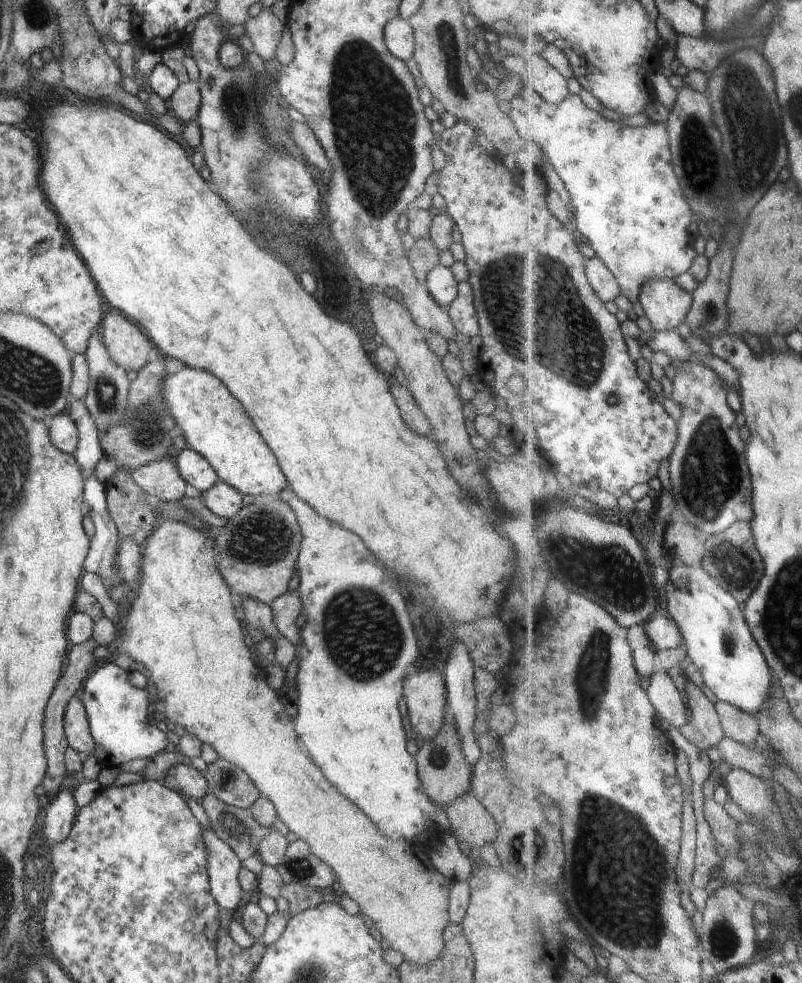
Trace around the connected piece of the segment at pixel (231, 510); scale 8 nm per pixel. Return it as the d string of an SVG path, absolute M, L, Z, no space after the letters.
M219 478L212 488L201 494L200 498L210 512L227 519L234 516L244 506L242 496L239 490L232 488Z

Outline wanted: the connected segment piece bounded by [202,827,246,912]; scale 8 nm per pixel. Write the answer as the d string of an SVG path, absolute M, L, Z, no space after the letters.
M204 827L202 836L207 854L209 890L220 910L234 912L240 899L246 898L239 883L239 870L243 864L233 848L220 840L212 829Z

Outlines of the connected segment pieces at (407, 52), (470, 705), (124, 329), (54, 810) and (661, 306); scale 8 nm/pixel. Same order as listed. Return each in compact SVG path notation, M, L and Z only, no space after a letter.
M398 16L389 20L383 30L388 50L401 61L410 60L415 49L415 36L407 20Z
M455 643L454 648L451 648L449 654L448 664L446 664L442 677L445 681L445 687L447 690L447 705L453 714L453 726L456 728L457 735L459 736L459 744L464 757L464 760L469 764L471 772L473 766L478 762L481 757L480 747L477 745L477 740L472 731L474 728L474 720L476 720L477 708L475 699L475 686L474 686L474 671L476 670L467 648L464 643Z
M111 310L100 324L101 339L110 358L126 372L137 372L148 363L148 353L154 347L149 337L120 312Z
M60 791L57 797L50 802L42 826L42 834L48 848L52 849L56 843L66 840L78 809L70 791Z
M652 279L643 288L641 294L641 304L644 306L646 316L652 322L652 328L656 331L671 331L677 329L690 311L693 310L693 294L680 288L675 279Z

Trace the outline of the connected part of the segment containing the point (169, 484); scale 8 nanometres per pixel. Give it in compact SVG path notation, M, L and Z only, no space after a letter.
M180 433L172 441L173 455L134 469L131 475L146 494L158 496L162 501L178 503L186 494L187 482L175 465L175 454L185 449L188 444L184 435Z

